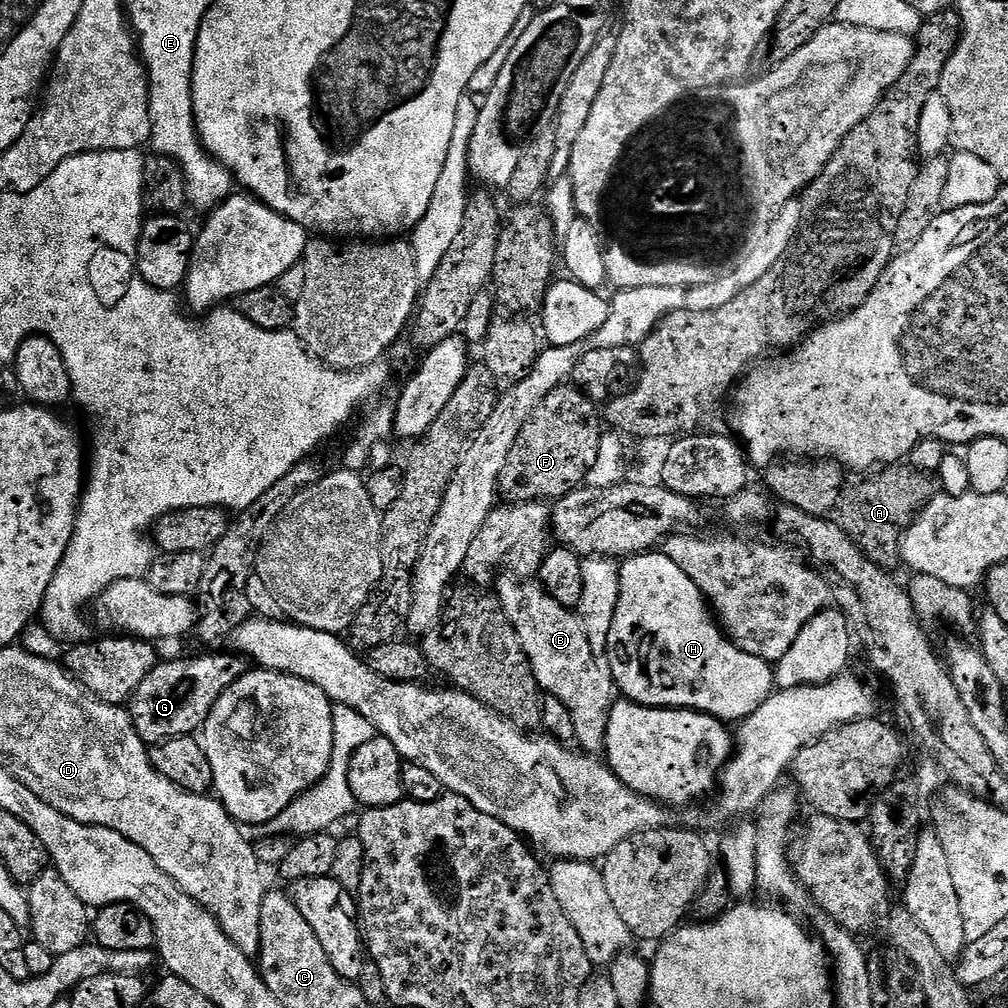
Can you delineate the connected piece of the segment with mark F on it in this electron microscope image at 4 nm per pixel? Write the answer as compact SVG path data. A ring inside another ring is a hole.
M563 384L551 391L514 438L510 458L502 466L499 495L507 503L521 504L531 500L555 502L577 491L598 459L604 424L597 408L597 403L575 385Z

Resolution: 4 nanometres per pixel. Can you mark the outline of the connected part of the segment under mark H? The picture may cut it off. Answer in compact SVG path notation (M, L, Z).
M660 550L644 552L641 556L629 556L620 564L620 597L606 647L612 651L610 667L617 689L627 699L651 708L682 708L693 712L704 712L708 716L714 716L717 720L725 722L739 722L745 720L750 714L754 714L754 710L758 710L758 706L762 706L762 702L766 702L766 698L771 696L774 691L773 665L762 658L754 658L754 654L746 654L738 645L728 639L722 631L721 625L714 619L710 605L698 590L698 586L694 586L694 582L690 582L690 578L686 578L686 574L682 574L682 570L678 570L678 566L674 566L674 562L670 562L670 558L666 558L663 551Z

